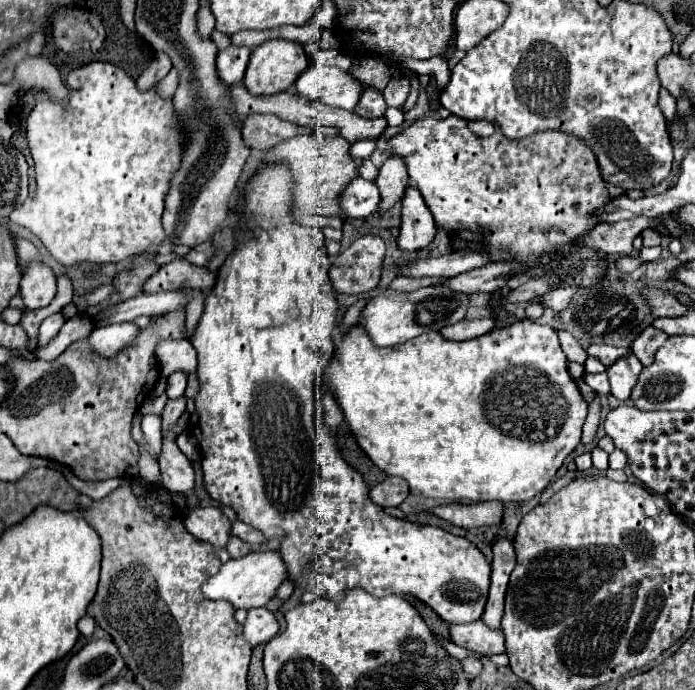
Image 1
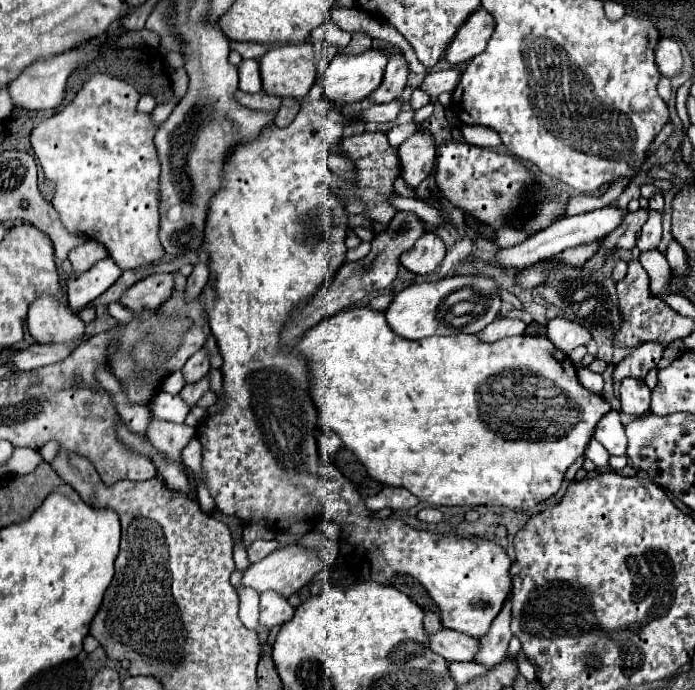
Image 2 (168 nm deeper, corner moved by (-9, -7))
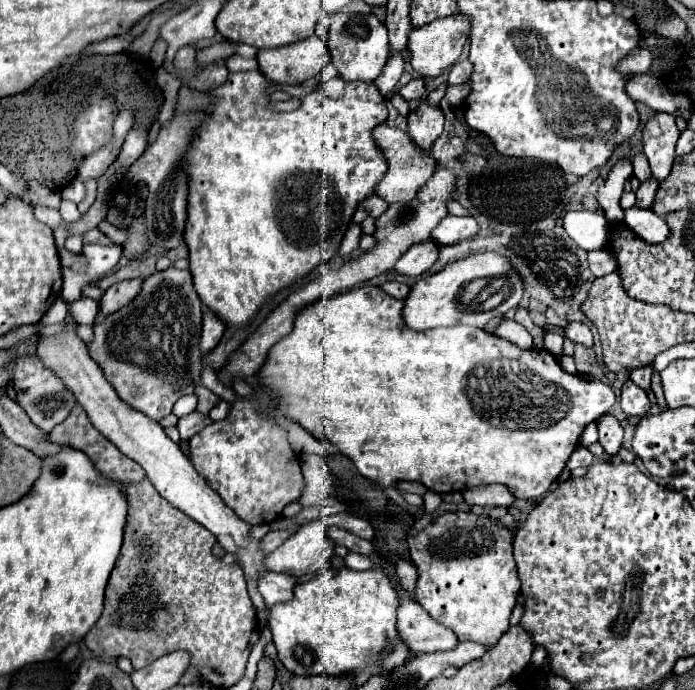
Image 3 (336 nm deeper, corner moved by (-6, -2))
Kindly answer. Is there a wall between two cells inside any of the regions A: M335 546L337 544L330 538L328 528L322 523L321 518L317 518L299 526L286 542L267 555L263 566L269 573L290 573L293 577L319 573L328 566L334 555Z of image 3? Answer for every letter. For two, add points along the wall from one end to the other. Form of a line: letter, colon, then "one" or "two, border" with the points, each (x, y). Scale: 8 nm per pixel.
A: one

